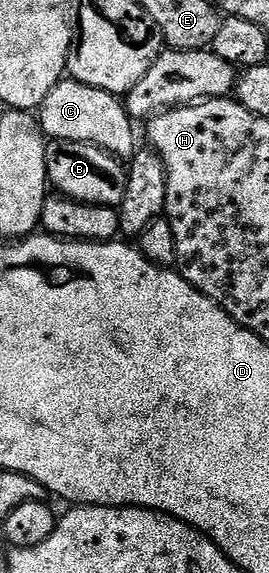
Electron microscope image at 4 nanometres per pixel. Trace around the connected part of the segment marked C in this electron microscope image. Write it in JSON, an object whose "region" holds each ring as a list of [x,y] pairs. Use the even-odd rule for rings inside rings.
{"region":[[[74,80],[58,82],[53,92],[45,96],[37,117],[48,139],[56,142],[88,142],[100,146],[120,160],[129,160],[135,155],[136,123],[128,114],[126,105],[116,95],[101,88],[86,86]]]}

